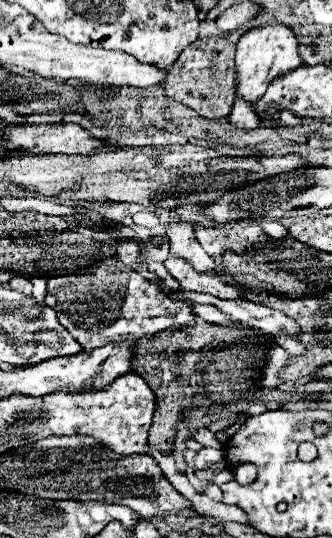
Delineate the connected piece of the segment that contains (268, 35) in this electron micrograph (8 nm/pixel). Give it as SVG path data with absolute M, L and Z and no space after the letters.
M277 20L251 28L247 30L237 44L237 58L235 58L235 68L237 68L237 94L245 98L249 104L257 102L269 86L269 80L289 72L291 68L297 68L301 64L299 52L297 52L297 38L295 32Z

